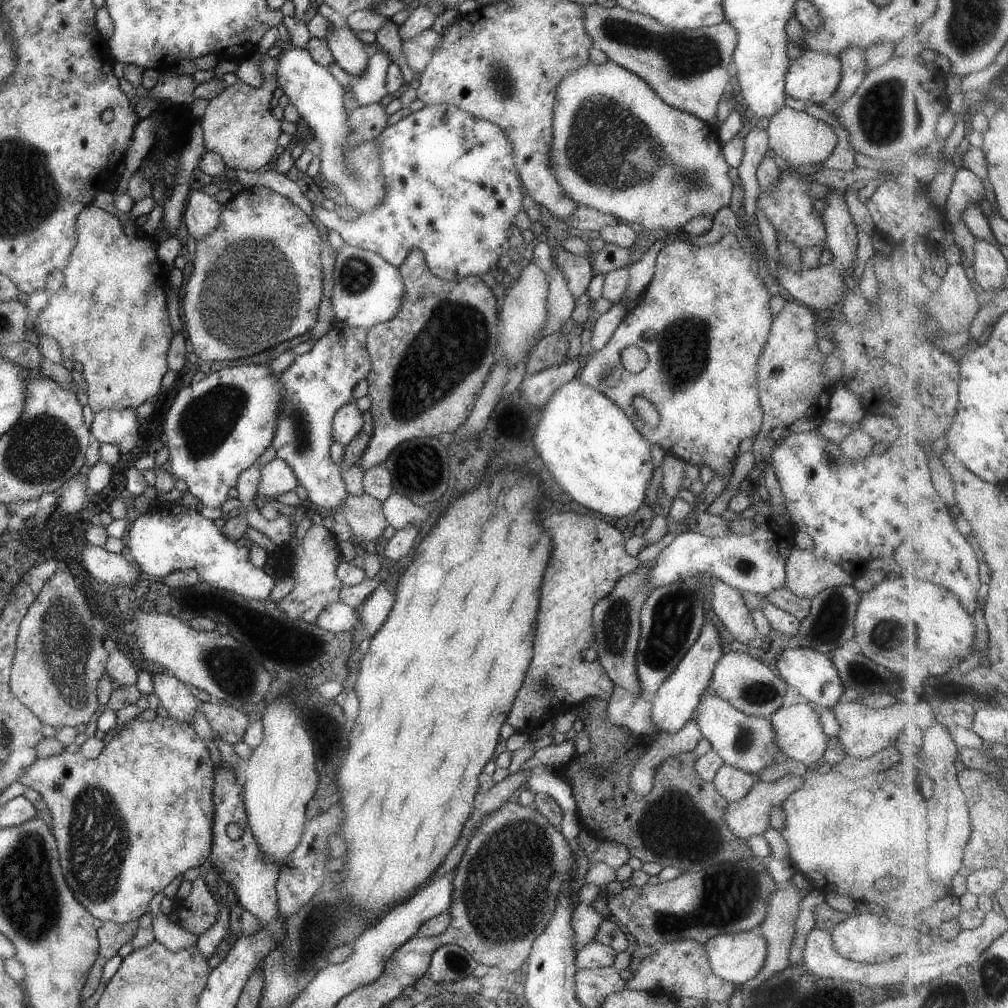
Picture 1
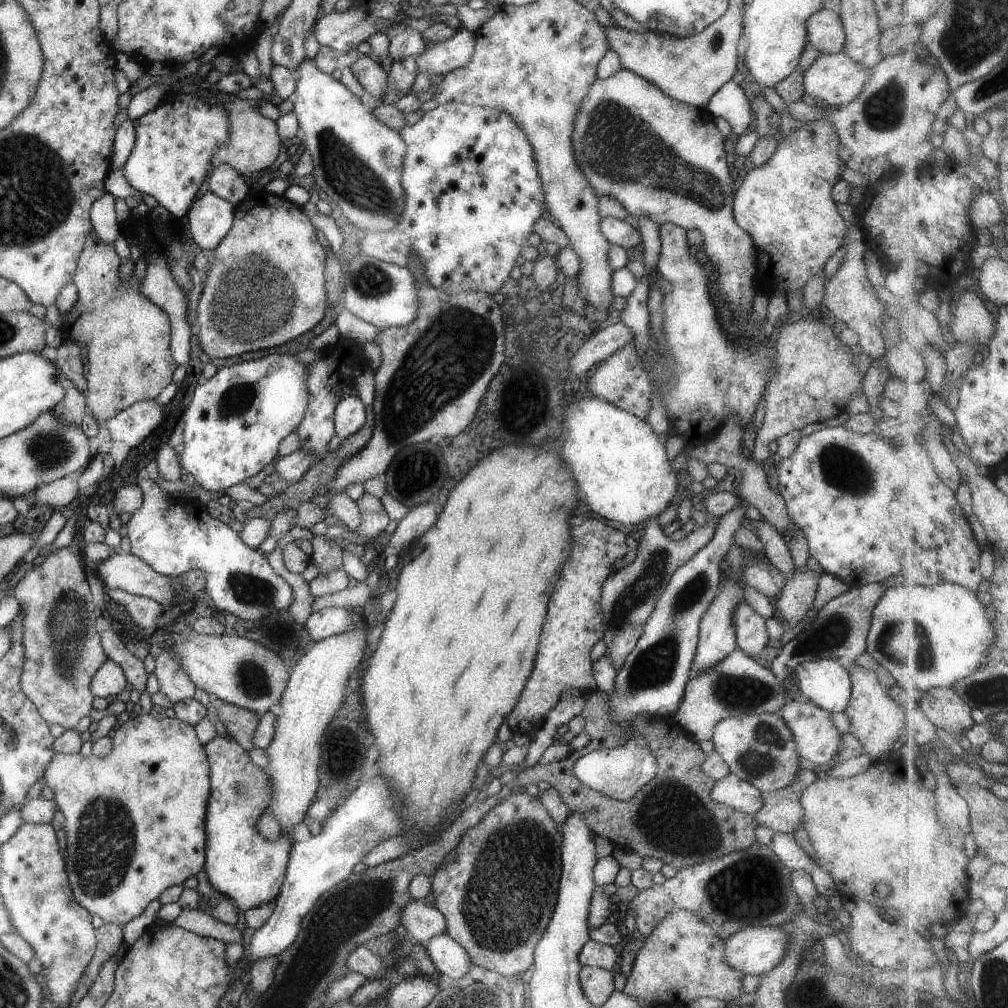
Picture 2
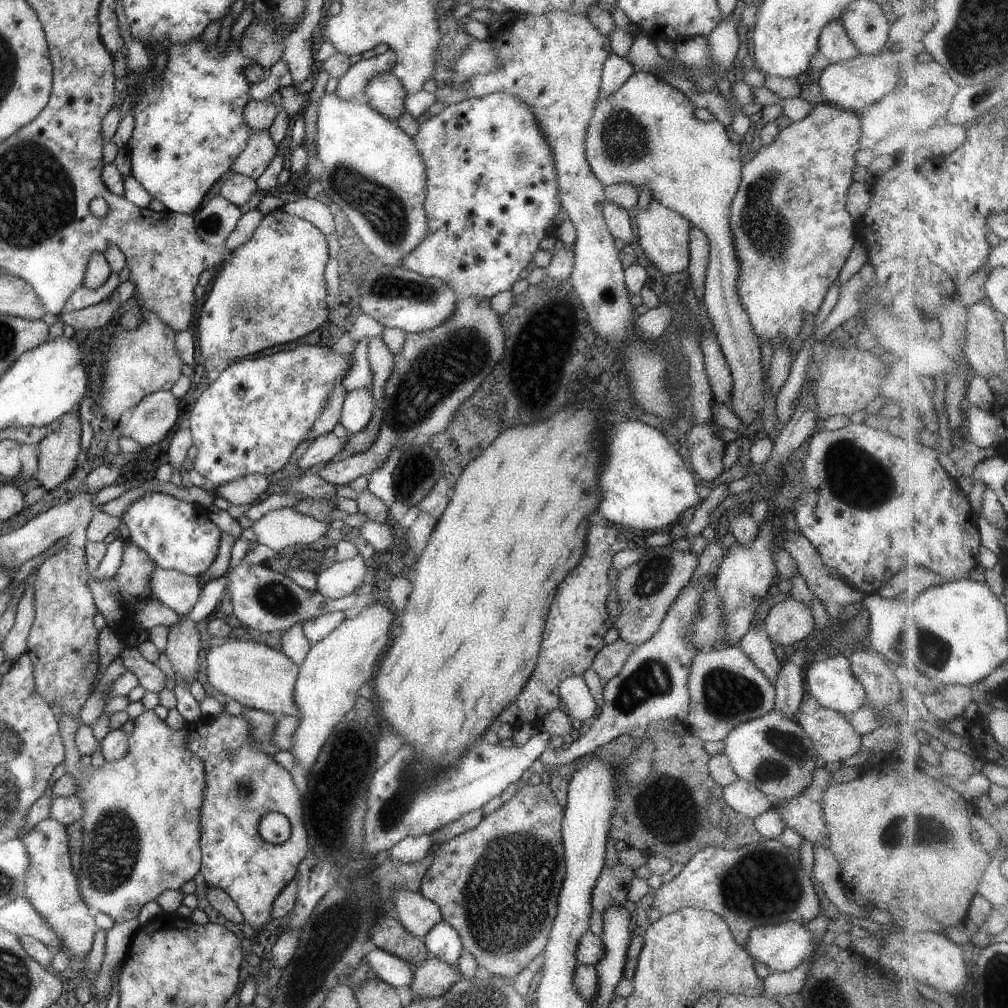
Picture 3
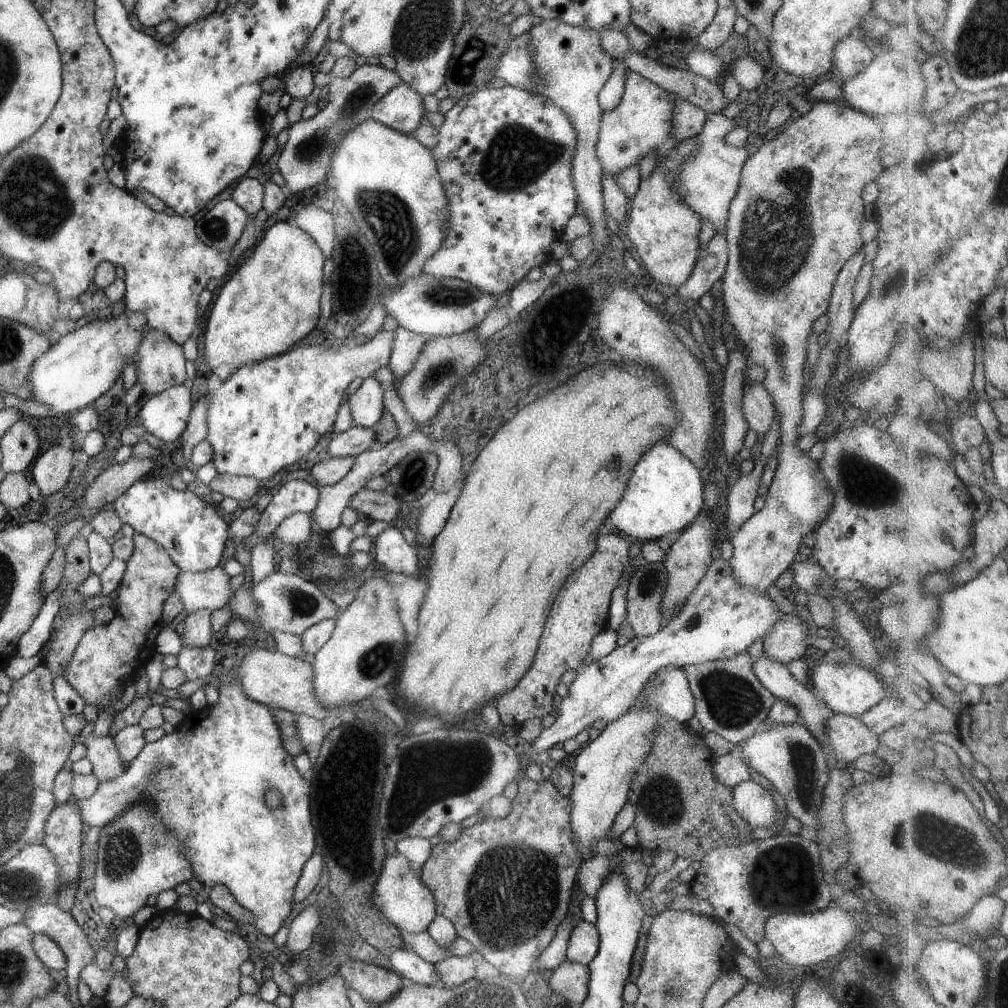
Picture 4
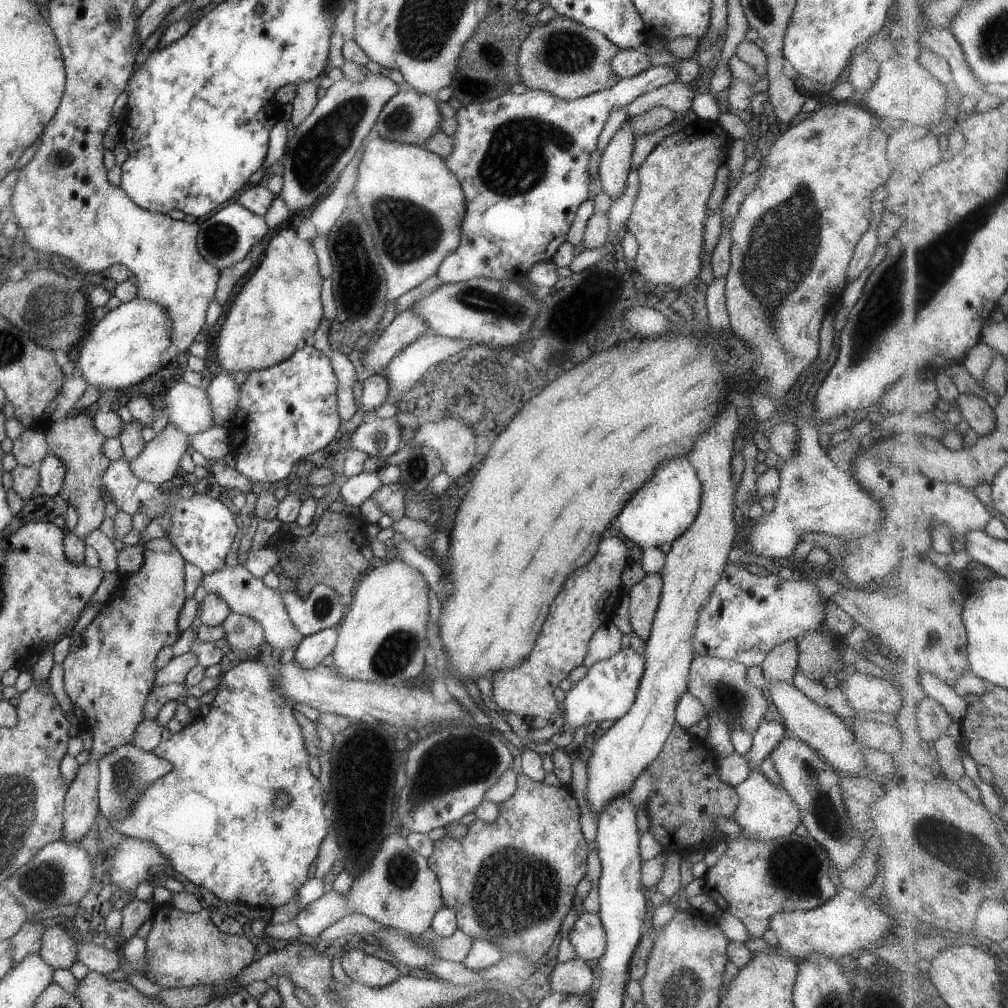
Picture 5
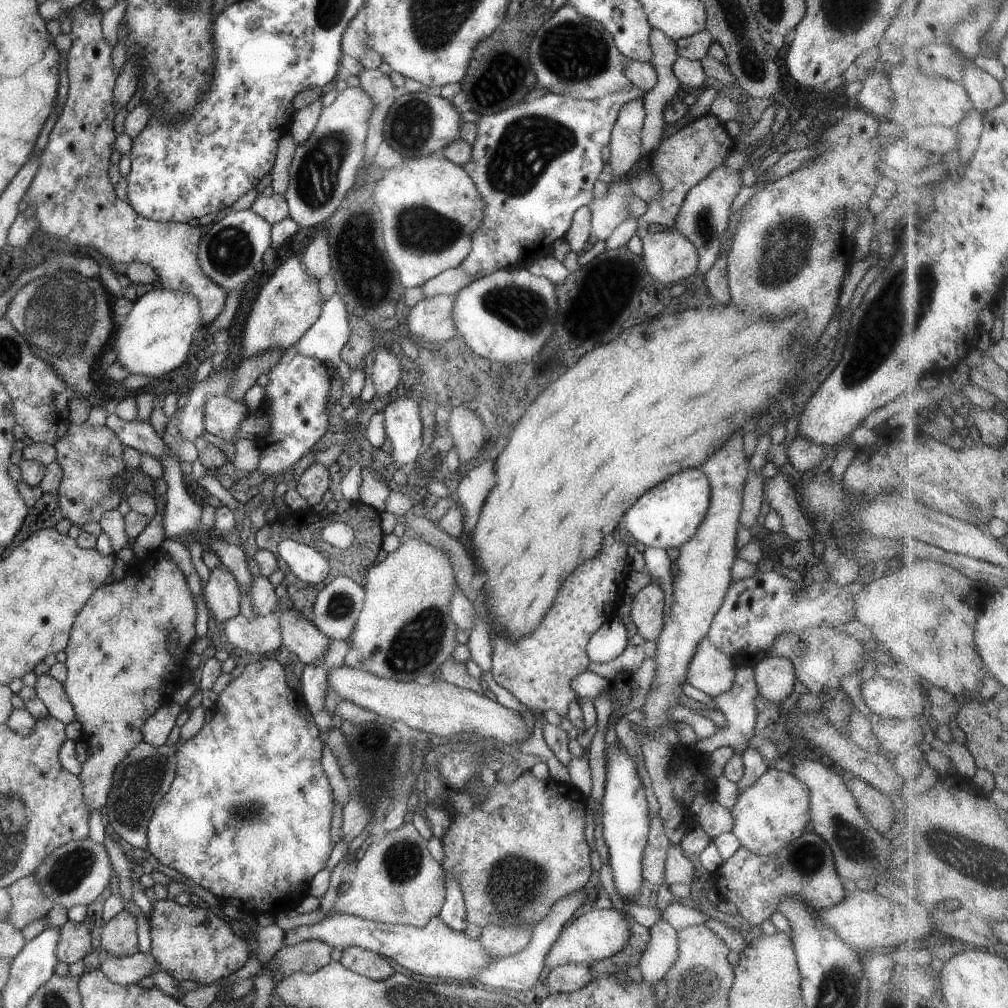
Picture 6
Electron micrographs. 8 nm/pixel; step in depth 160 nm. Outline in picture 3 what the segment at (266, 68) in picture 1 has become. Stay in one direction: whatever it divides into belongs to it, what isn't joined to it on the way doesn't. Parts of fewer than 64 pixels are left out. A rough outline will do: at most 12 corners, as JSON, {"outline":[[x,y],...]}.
{"outline":[[249,129],[229,171],[255,180],[275,155],[267,129]]}

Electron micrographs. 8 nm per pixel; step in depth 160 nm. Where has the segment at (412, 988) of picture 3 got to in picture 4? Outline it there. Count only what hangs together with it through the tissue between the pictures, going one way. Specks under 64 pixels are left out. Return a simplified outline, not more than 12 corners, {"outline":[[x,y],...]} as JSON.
{"outline":[[472,950],[464,957],[434,963],[439,986],[451,988],[473,979],[483,958]]}

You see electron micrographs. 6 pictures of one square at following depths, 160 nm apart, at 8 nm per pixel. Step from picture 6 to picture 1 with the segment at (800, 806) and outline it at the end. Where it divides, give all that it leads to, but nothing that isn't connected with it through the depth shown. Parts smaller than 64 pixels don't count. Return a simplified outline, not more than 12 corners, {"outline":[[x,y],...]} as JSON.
{"outline":[[724,763],[712,783],[730,803],[744,797],[758,777]]}

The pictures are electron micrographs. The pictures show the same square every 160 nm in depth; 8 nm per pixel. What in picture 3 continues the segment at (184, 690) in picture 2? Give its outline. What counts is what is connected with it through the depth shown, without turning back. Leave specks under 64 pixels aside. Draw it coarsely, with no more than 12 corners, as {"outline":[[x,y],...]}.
{"outline":[[201,625],[169,627],[165,654],[175,681],[197,678]]}

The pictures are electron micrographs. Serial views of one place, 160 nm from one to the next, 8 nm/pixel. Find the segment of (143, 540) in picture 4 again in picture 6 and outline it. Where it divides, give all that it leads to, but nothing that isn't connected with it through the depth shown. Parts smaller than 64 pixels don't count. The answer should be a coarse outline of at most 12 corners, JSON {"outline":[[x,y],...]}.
{"outline":[[157,548],[77,612],[63,691],[87,814],[183,684],[196,608]]}

